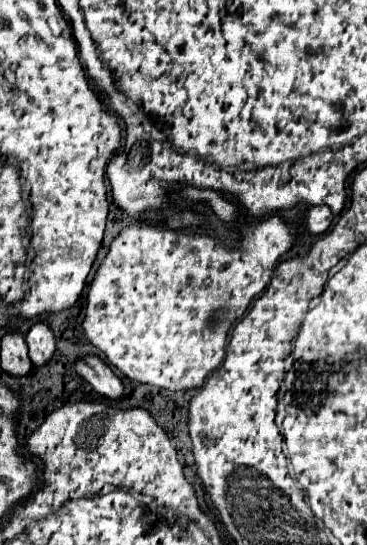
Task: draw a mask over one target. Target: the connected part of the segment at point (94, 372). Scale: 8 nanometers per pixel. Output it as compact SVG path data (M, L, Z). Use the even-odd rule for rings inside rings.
M86 356L84 360L78 360L74 364L74 370L104 398L122 400L124 396L122 380L98 356Z

